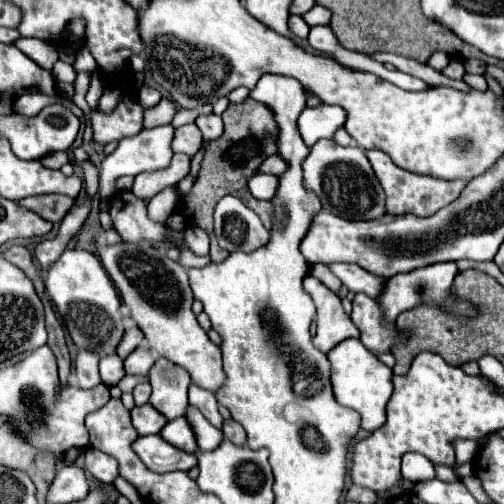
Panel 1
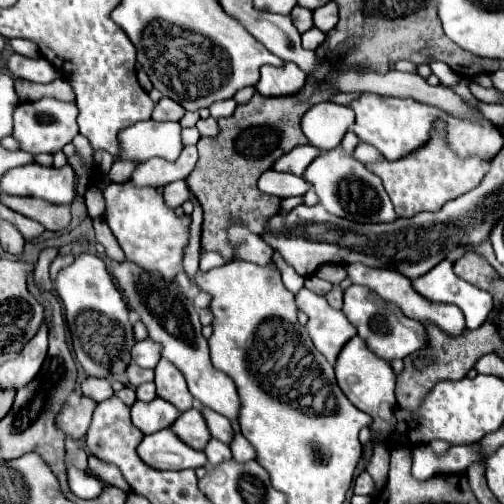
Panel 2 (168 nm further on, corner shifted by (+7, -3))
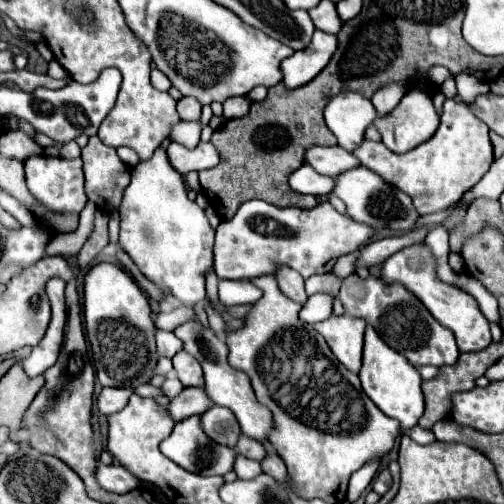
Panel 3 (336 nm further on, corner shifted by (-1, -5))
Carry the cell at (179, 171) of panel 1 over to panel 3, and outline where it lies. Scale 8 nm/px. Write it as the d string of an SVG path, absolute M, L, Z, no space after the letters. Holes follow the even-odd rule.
M170 143L166 153L168 153L168 161L172 161L174 171L180 171L180 175L186 175L190 171L212 169L220 161L218 151L212 147L212 143L198 143L198 147L192 151L178 143Z

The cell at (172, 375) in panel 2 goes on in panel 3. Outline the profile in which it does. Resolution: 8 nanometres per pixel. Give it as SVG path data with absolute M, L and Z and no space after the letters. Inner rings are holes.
M180 351L172 357L172 363L174 363L176 377L180 379L180 383L184 387L202 387L204 385L202 367L200 367L200 363L196 363L196 359L192 355L188 355L186 351Z

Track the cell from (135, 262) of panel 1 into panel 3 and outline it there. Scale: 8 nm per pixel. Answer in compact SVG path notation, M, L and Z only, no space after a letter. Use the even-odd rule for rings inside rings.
M188 321L188 323L182 323L180 327L174 329L174 335L184 343L184 351L188 351L190 355L194 355L194 359L202 365L202 371L204 371L204 391L206 395L210 397L210 401L214 405L222 405L222 407L228 407L238 423L240 423L240 429L244 435L256 439L256 441L266 441L266 435L272 427L272 413L270 413L270 419L266 419L264 415L264 405L260 405L254 397L254 391L250 387L250 379L246 373L242 371L236 371L228 365L226 361L226 355L228 355L228 347L226 343L216 337L216 333L208 327L204 327L202 323L194 323L194 321Z

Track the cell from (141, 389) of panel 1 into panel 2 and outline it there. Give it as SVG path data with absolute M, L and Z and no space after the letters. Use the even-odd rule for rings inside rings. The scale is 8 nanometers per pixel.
M142 383L136 391L136 397L140 401L152 401L156 397L156 385L154 383Z

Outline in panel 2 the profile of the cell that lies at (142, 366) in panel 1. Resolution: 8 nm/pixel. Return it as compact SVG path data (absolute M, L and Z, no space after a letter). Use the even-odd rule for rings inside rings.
M144 339L144 341L138 341L136 345L134 345L134 349L132 349L132 363L136 363L136 365L140 365L140 367L148 367L148 369L154 369L156 367L156 363L160 361L160 343L156 343L156 341L148 341L148 339Z

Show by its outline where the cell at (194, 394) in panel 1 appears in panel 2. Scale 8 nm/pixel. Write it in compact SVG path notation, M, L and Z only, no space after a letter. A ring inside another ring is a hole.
M200 407L200 409L202 409L202 413L204 413L206 421L208 421L208 429L210 429L212 437L218 439L218 441L222 441L222 443L226 443L226 445L230 445L230 441L234 437L234 429L232 429L230 421L226 417L218 415L212 409L206 409L206 407Z

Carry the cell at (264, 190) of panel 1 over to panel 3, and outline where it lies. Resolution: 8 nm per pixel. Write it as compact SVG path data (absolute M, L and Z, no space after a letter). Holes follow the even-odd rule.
M302 165L288 175L288 185L302 195L328 195L334 187L334 179L318 175L310 165Z

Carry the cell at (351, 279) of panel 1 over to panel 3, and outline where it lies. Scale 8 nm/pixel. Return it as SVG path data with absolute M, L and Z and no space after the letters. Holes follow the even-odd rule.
M424 245L404 247L398 253L394 253L392 257L388 257L380 267L380 279L384 283L400 283L408 291L412 291L412 295L416 295L416 299L420 299L424 303L424 307L428 307L428 311L432 313L434 319L438 319L438 323L452 329L460 351L480 351L480 349L488 347L488 343L492 343L488 321L482 315L482 311L478 309L476 299L454 285L442 283L436 277L436 263Z

